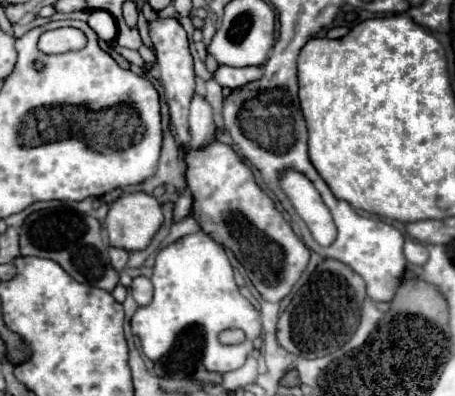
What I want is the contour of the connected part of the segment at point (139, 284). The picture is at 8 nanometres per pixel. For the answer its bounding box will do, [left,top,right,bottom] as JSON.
[132,276,152,306]

